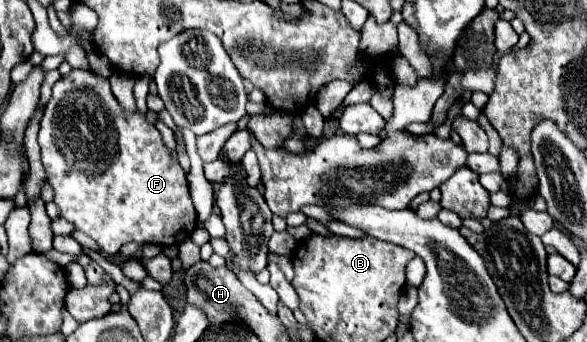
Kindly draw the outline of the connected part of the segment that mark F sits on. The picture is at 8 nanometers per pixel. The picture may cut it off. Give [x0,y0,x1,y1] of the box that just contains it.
[38,70,196,254]

